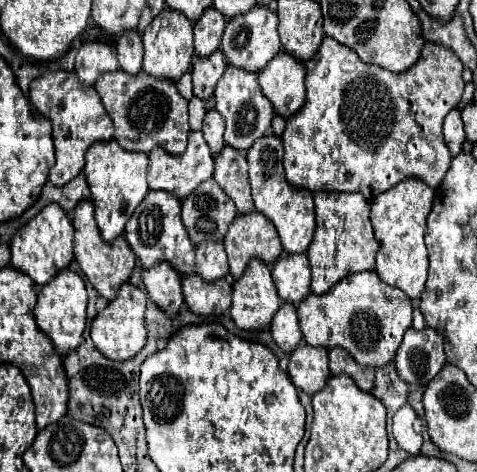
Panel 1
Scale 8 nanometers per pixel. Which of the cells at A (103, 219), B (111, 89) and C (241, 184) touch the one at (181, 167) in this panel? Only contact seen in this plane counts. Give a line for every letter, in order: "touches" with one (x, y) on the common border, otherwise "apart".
A: touches (146, 172)
B: touches (170, 151)
C: touches (214, 165)

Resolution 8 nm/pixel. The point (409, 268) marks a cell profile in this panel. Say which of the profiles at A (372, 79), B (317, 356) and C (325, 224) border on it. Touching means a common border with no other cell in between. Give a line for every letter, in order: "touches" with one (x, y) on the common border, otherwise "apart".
A: touches (404, 179)
B: apart
C: touches (374, 234)

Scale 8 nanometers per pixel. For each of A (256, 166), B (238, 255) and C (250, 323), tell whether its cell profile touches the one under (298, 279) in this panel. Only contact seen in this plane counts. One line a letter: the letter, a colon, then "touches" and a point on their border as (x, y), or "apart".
A: touches (294, 253)
B: touches (276, 259)
C: touches (274, 284)

